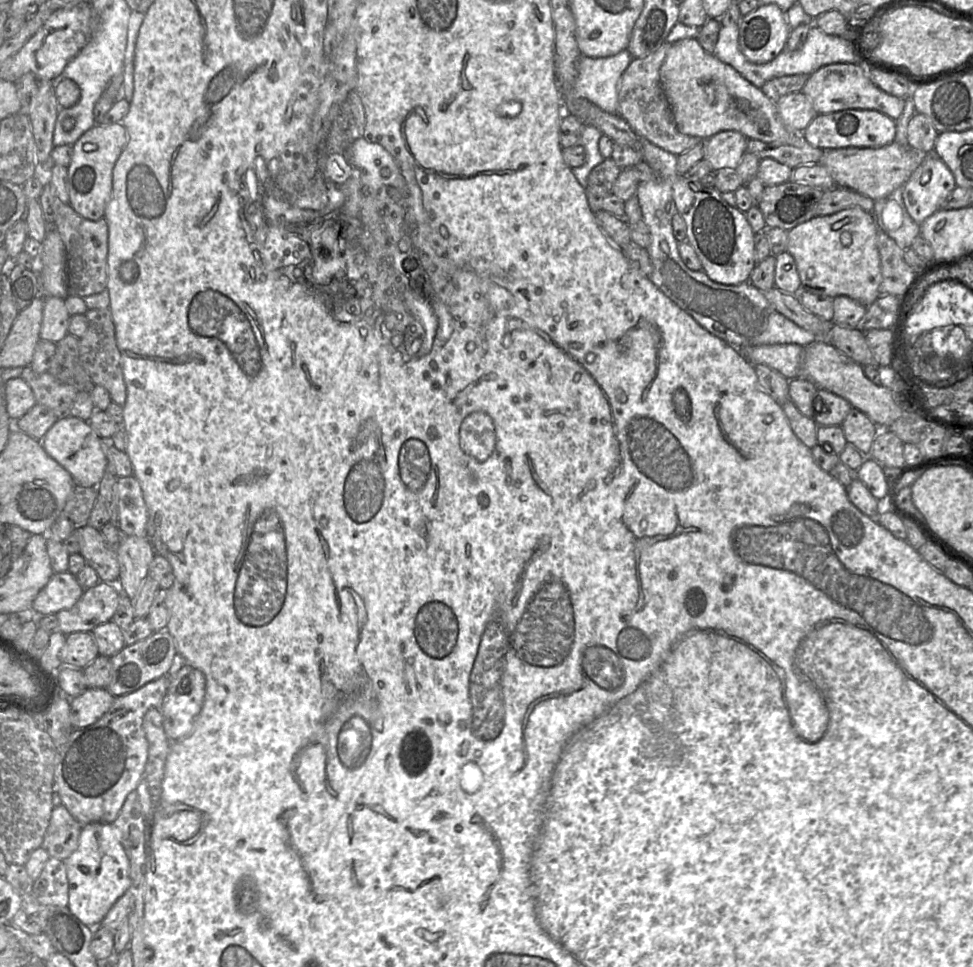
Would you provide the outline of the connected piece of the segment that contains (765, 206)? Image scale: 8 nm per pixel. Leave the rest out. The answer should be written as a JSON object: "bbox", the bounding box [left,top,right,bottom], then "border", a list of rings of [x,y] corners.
{"bbox":[758,180,825,231],"border":[[[791,180],[765,186],[758,208],[767,228],[788,231],[816,216],[817,205],[825,191]]]}

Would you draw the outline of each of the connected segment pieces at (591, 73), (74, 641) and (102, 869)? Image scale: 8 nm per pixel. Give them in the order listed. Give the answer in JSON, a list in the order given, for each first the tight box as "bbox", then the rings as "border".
[{"bbox":[564,49,632,114],"border":[[[627,49],[608,57],[580,55],[576,82],[564,97],[581,97],[607,113],[618,114],[619,81],[632,60]]]},{"bbox":[63,632,98,668],"border":[[[74,632],[66,635],[63,666],[85,668],[98,656],[98,647],[91,632]]]},{"bbox":[64,823,130,928],"border":[[[108,823],[81,824],[77,849],[64,860],[68,879],[67,907],[90,928],[100,926],[107,912],[129,889],[130,863],[118,833]]]}]

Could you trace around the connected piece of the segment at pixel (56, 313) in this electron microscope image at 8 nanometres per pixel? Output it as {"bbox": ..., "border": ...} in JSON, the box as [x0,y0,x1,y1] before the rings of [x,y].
{"bbox":[40,296,69,343],"border":[[[46,296],[43,308],[43,319],[40,339],[54,343],[62,340],[69,332],[69,314],[65,300],[59,297]]]}

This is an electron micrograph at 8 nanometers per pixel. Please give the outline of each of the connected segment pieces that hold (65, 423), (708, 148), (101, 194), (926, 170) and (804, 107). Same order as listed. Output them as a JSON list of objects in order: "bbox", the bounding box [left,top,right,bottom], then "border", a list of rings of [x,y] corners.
[{"bbox":[41,415,108,488],"border":[[[71,415],[59,418],[41,440],[46,453],[58,462],[75,480],[76,484],[96,488],[105,473],[108,460],[101,448],[101,438],[89,421]]]},{"bbox":[704,130,747,172],"border":[[[735,130],[720,131],[705,139],[704,159],[714,172],[720,169],[735,169],[747,151],[747,140]]]},{"bbox":[67,123,127,221],"border":[[[122,123],[96,124],[73,144],[73,156],[68,166],[67,188],[69,204],[82,217],[97,221],[104,217],[106,206],[112,194],[114,165],[127,144],[127,130]]]},{"bbox":[902,154,956,224],"border":[[[935,154],[922,157],[922,162],[902,186],[902,198],[911,218],[921,224],[942,209],[942,203],[956,187],[947,165]]]},{"bbox":[776,91,818,132],"border":[[[802,91],[782,96],[776,107],[784,125],[791,132],[803,132],[818,114],[811,100]]]}]

